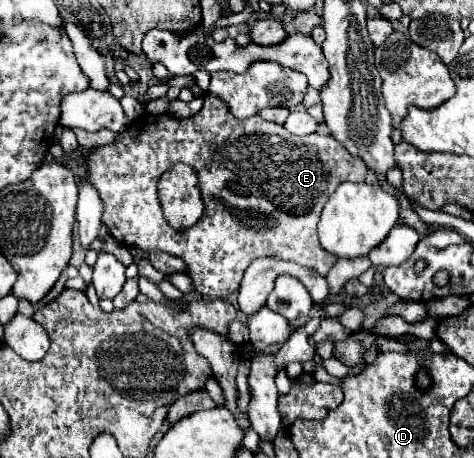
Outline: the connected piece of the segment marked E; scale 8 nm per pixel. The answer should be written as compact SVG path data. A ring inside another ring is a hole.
M212 93L204 95L204 107L192 117L178 119L168 113L144 113L132 121L126 131L118 133L114 143L90 147L82 153L86 153L86 181L98 191L104 203L102 221L112 237L122 245L136 245L144 251L160 249L182 257L188 265L186 273L192 277L196 291L222 299L240 287L240 279L246 267L260 257L292 261L302 267L310 267L320 275L326 275L338 257L320 245L316 231L320 211L330 193L336 191L342 181L364 181L364 175L368 171L364 161L360 157L352 157L330 133L294 137L292 133L286 133L282 125L268 123L258 115L236 119L230 113L226 101ZM176 161L188 163L198 171L202 199L206 205L202 221L182 233L176 233L170 229L170 225L166 225L156 193L160 175Z

